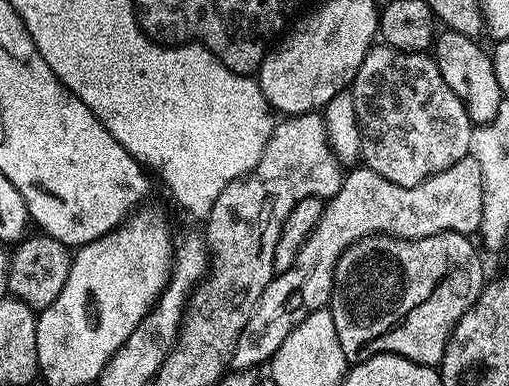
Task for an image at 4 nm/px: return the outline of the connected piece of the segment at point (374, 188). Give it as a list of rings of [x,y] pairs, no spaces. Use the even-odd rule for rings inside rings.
[[[471,156],[456,160],[452,168],[444,168],[444,172],[436,172],[415,186],[392,184],[392,180],[365,168],[351,169],[338,191],[325,199],[320,224],[300,248],[296,264],[288,272],[275,274],[264,288],[264,296],[260,296],[244,332],[240,332],[240,340],[236,340],[230,370],[252,370],[261,367],[261,362],[269,363],[288,332],[312,312],[329,307],[334,269],[343,250],[375,236],[423,238],[444,232],[473,235],[480,224],[483,193],[480,164]]]

